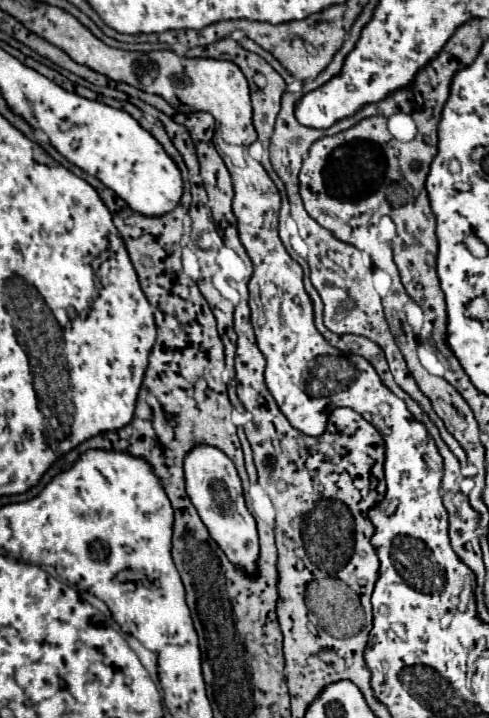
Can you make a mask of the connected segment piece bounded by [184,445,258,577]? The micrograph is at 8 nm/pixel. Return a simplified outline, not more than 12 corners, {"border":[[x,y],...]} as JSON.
{"border":[[230,457],[184,461],[186,493],[226,557],[258,575],[258,531]]}

